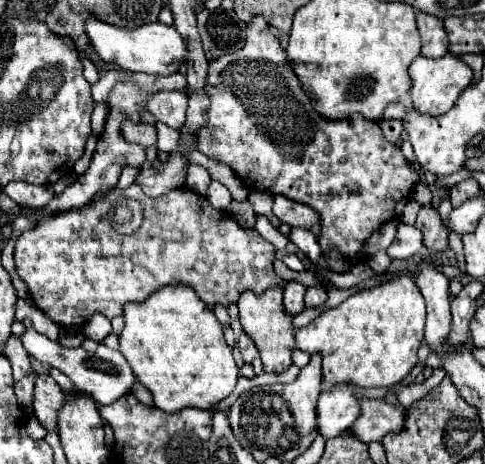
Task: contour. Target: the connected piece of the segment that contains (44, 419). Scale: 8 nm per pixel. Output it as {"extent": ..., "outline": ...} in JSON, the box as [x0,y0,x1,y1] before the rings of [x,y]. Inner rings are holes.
{"extent":[34,374,66,430],"outline":[[[38,374],[34,384],[34,414],[46,430],[56,430],[56,412],[64,404],[66,394],[50,374]]]}

